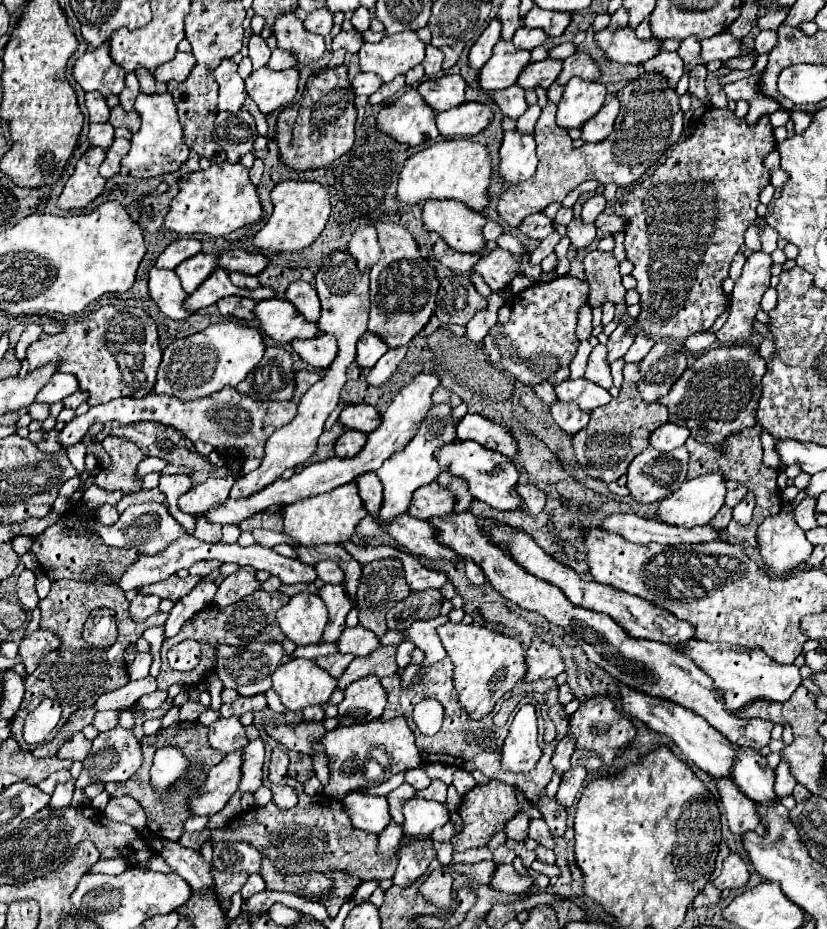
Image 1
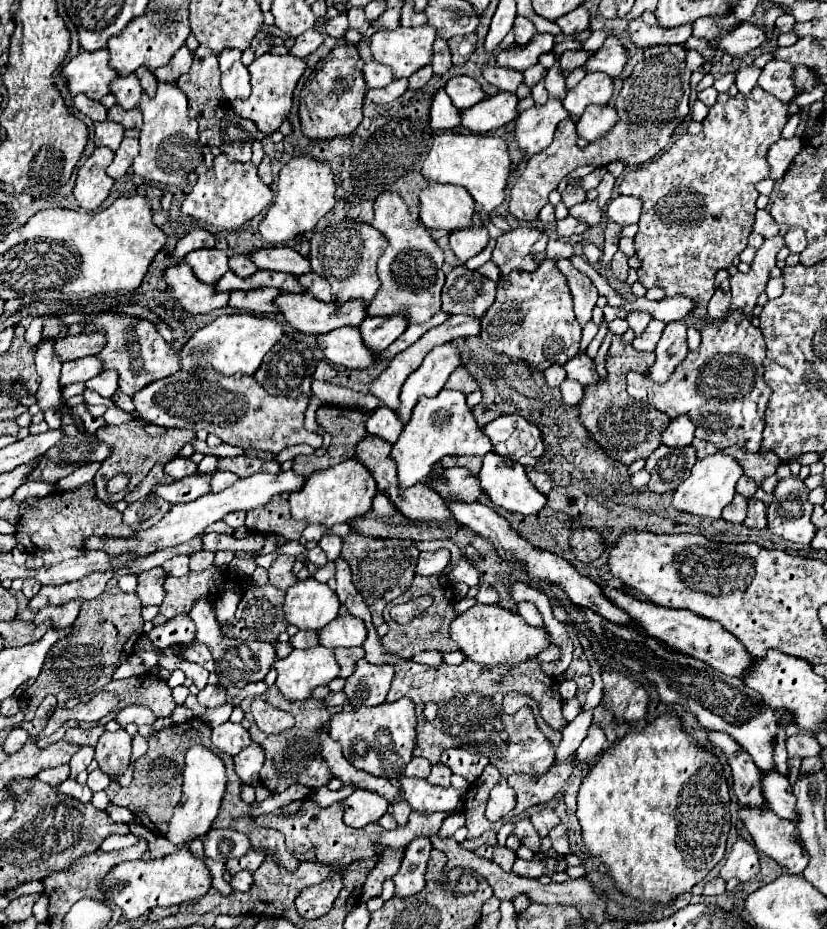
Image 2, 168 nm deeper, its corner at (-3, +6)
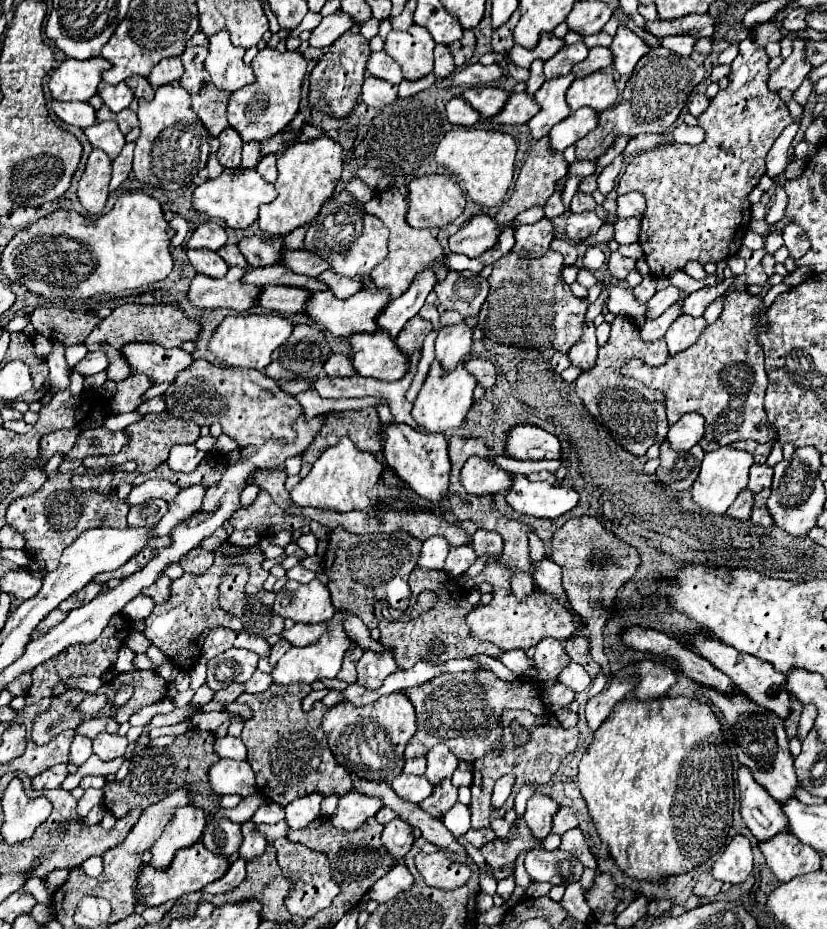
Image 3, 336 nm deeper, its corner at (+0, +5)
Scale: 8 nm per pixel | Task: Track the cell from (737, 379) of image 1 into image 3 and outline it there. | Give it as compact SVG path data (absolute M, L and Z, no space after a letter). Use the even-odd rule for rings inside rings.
M730 292L724 298L724 310L714 324L698 336L698 342L690 348L674 354L662 366L648 366L642 360L630 360L622 366L622 374L640 380L644 386L664 392L668 422L674 424L686 412L700 412L706 420L706 438L720 446L736 440L772 442L776 432L766 424L764 392L766 372L762 348L752 336L756 324L766 324L764 312L754 316L762 306L762 300L748 292Z

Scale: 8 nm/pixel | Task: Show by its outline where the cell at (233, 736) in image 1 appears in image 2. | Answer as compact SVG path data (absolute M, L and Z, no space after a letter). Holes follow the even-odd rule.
M231 721L215 727L211 739L213 739L213 745L219 751L223 751L223 753L227 753L231 757L241 753L245 747L251 745L247 729L243 729L239 723L231 723Z

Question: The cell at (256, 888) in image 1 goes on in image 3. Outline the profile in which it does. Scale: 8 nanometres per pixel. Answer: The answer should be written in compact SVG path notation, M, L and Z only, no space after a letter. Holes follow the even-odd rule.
M238 858L238 860L234 860L234 862L230 864L228 872L226 872L220 880L216 880L216 882L208 884L208 888L204 888L204 890L206 890L206 892L210 892L210 894L230 892L236 884L244 882L244 878L246 878L246 864L244 864L244 860L242 860L242 858Z

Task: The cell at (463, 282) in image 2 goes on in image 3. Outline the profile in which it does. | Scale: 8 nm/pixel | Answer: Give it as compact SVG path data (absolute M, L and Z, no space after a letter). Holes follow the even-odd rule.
M462 270L450 272L442 282L436 284L434 290L446 310L456 310L464 318L474 318L488 296L488 282L480 274Z

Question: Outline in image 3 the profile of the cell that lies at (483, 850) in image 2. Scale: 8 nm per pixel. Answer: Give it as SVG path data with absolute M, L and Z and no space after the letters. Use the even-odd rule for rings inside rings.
M520 820L516 838L510 836L506 840L488 842L486 846L480 848L480 852L486 858L486 862L494 868L494 878L502 880L514 870L514 860L522 850L532 850L532 848L538 848L538 846L540 846L538 840L534 840L534 836L530 834L524 820Z

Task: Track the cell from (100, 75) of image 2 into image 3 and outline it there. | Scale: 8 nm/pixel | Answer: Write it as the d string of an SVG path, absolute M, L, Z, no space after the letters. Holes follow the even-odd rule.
M102 56L90 60L66 58L56 70L52 70L48 88L54 100L88 102L98 92L102 72L108 66L108 60L104 60Z

